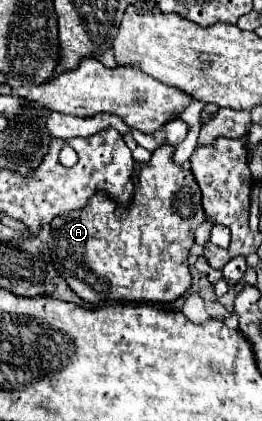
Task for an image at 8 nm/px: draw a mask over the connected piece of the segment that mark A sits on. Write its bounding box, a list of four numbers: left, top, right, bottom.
[48,144,204,304]

